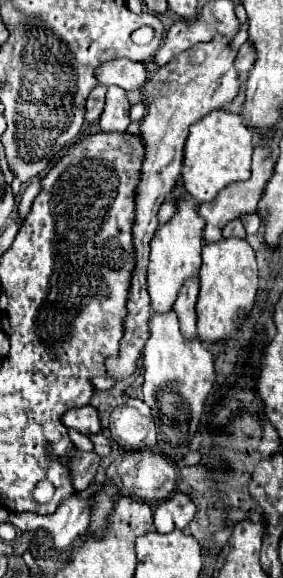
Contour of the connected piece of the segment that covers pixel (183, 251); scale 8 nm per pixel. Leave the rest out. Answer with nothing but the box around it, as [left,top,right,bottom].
[147,196,205,314]

